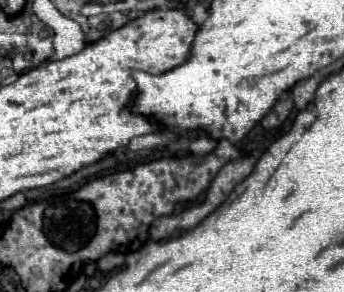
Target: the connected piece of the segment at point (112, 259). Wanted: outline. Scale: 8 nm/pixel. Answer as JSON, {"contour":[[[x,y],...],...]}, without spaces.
{"contour":[[[108,253],[108,255],[104,255],[96,261],[98,271],[112,271],[112,269],[122,267],[122,265],[124,265],[124,255],[122,253]]]}

